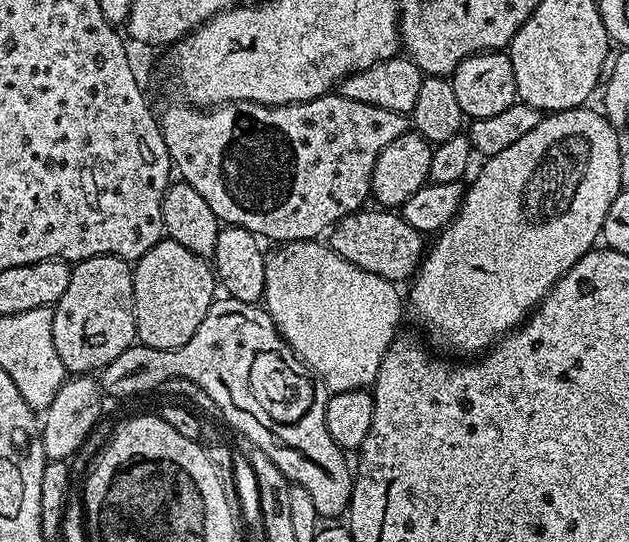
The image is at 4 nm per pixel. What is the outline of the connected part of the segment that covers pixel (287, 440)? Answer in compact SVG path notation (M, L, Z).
M229 296L215 297L204 320L200 320L200 328L192 332L192 340L188 340L188 344L171 350L132 345L101 371L100 386L109 397L111 394L114 398L126 398L129 394L142 394L145 390L157 391L165 381L176 377L190 380L202 388L212 398L214 410L222 413L223 420L232 429L239 430L251 442L253 449L264 452L291 484L305 488L308 496L312 496L312 505L319 519L338 520L341 514L343 517L349 511L354 474L351 463L350 466L346 463L347 451L340 449L336 440L332 440L332 432L328 432L328 424L324 420L328 397L326 385L284 341L265 308Z

